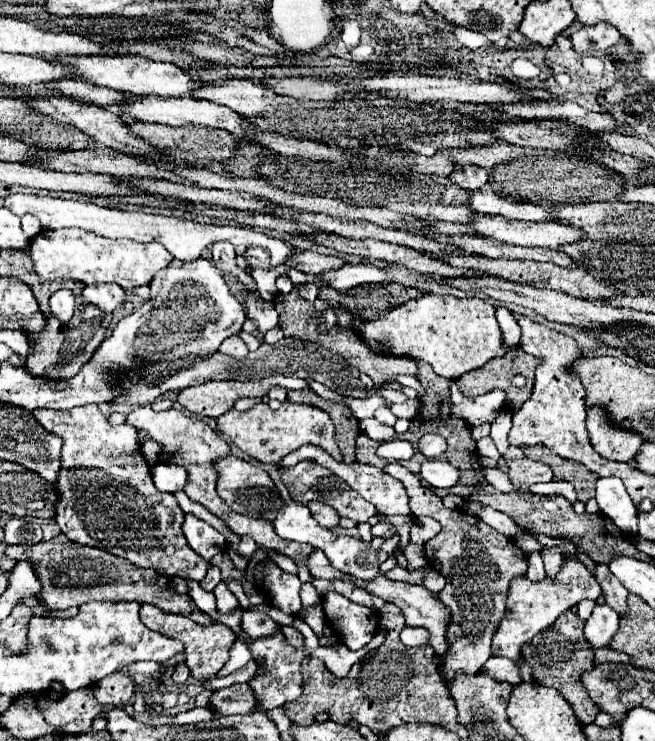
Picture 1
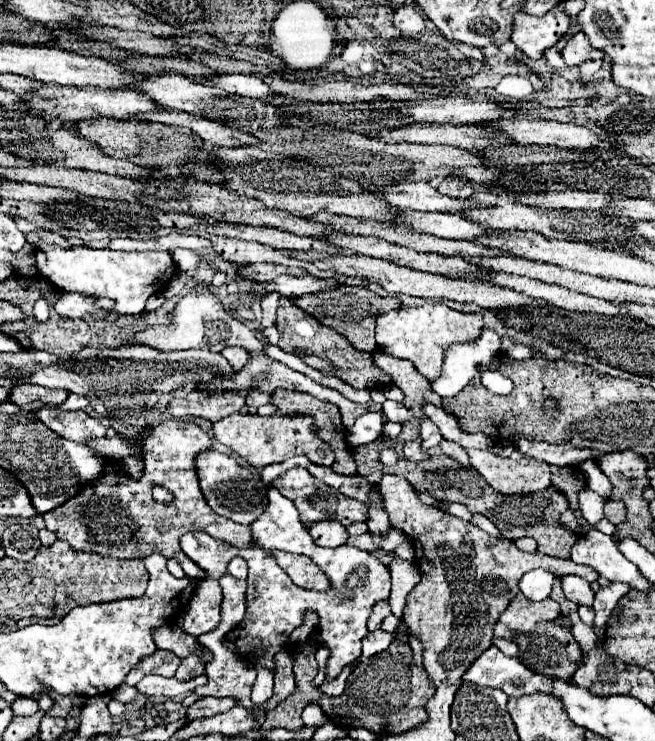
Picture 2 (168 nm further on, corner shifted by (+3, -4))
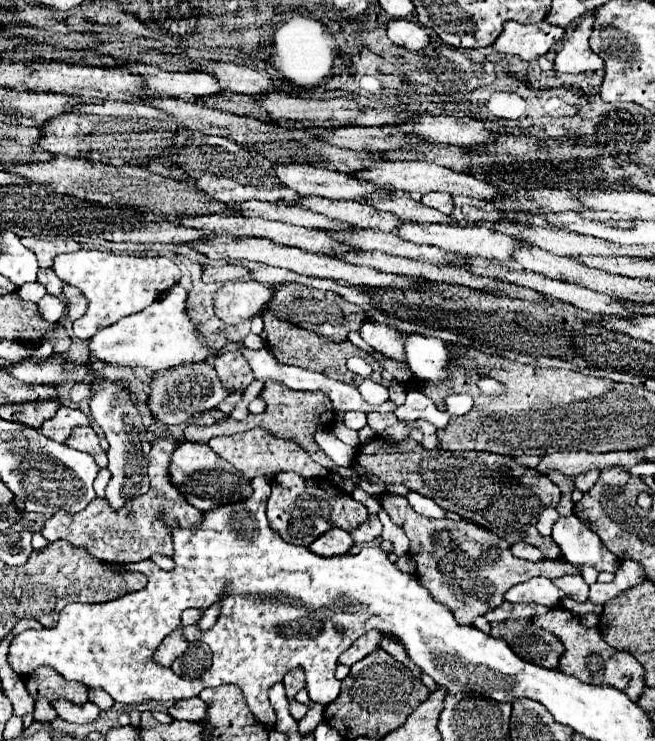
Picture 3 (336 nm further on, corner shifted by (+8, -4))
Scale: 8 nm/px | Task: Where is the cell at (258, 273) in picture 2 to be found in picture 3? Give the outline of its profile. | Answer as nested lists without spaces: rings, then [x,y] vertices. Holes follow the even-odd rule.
[[[222,265],[222,267],[204,267],[202,279],[206,283],[226,283],[226,281],[238,281],[246,275],[250,275],[250,271],[242,265]]]

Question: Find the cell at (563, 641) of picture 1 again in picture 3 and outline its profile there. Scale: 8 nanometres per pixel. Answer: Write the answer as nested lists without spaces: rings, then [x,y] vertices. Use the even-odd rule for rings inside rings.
[[[530,619],[492,623],[490,635],[504,639],[520,659],[548,669],[558,669],[558,661],[564,653],[562,641],[536,627]]]

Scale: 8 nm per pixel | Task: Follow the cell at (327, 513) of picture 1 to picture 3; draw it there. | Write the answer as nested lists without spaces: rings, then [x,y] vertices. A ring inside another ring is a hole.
[[[334,527],[328,529],[326,533],[322,533],[318,539],[312,541],[310,549],[322,557],[330,557],[330,555],[342,555],[348,553],[348,549],[352,547],[352,539],[348,535],[348,531]]]

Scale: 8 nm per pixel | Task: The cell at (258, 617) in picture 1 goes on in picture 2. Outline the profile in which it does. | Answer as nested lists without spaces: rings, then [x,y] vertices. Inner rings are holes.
[[[257,669],[257,681],[253,685],[251,701],[255,705],[263,705],[273,695],[273,673],[267,669]]]

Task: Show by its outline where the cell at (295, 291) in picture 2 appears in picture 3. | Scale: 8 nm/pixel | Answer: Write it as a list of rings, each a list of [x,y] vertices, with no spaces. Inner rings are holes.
[[[260,281],[226,283],[214,295],[214,311],[228,325],[251,320],[272,299],[272,287],[274,285]]]

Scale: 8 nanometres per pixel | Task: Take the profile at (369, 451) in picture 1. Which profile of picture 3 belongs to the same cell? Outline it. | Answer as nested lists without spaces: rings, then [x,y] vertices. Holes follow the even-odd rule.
[[[374,437],[370,443],[360,445],[354,465],[372,473],[386,485],[404,485],[410,491],[434,499],[444,509],[448,509],[450,505],[450,511],[472,523],[478,523],[480,527],[496,533],[498,537],[504,537],[510,545],[524,539],[530,545],[538,547],[544,559],[558,559],[562,555],[560,547],[552,541],[552,537],[542,537],[536,531],[540,503],[544,507],[556,507],[560,501],[560,489],[546,475],[532,473],[528,467],[520,467],[516,465],[516,461],[492,453],[418,451],[418,455],[414,455],[416,459],[408,459],[406,451],[396,451],[392,447],[382,449],[382,445],[386,445],[386,441],[380,437]],[[504,463],[510,467],[514,465],[514,475],[502,477],[498,471],[494,471],[500,469]],[[446,467],[452,467],[456,471],[446,471]]]

